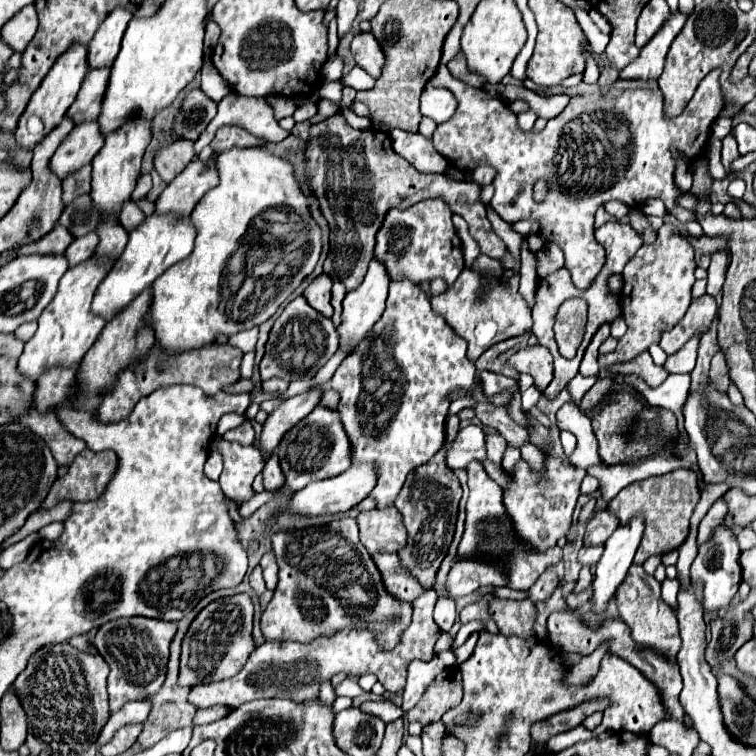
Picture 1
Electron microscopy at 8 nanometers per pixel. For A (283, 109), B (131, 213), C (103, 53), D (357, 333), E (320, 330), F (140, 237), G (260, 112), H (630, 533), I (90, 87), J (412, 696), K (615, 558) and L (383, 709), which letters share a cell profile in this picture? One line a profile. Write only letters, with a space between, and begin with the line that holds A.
A
B
C
D
E
F
G
H K
I
J
L

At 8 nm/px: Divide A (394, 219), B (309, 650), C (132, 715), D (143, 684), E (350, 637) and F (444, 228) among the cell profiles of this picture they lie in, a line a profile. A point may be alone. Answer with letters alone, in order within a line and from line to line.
A F
B E
C
D

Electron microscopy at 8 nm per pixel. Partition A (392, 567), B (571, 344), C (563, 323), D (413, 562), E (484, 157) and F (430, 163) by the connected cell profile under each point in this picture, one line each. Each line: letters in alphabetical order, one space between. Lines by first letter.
A
B C
D
E
F

